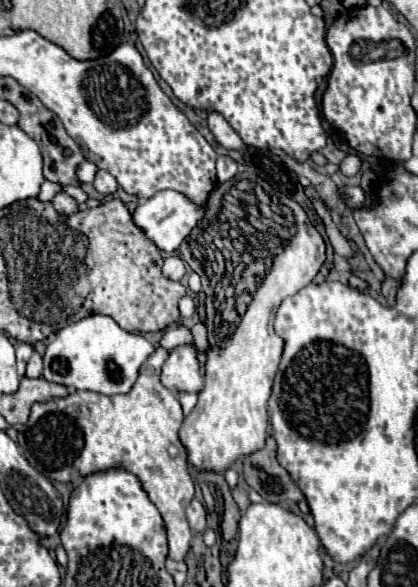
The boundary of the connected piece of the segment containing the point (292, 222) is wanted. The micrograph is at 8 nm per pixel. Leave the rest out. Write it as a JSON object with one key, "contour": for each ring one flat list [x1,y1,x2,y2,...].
{"contour":[[239,172,213,190,205,218,181,244,179,252,191,270,201,276,209,332,205,386,199,392,197,406,183,420,179,434,189,452,189,462,197,470,225,472,239,456,265,446,269,424,267,400,271,396,271,384,285,346,281,336,273,330,273,318,281,300,311,284,321,270,325,262,325,240,295,200,275,194,275,190,261,184,261,178,253,172]]}

